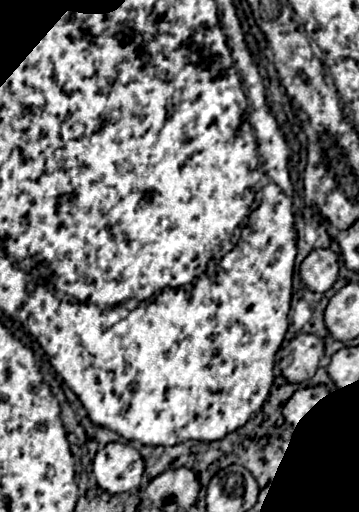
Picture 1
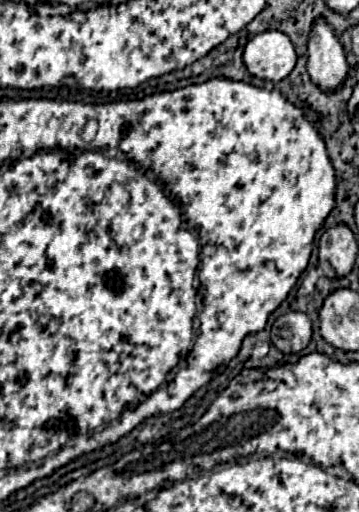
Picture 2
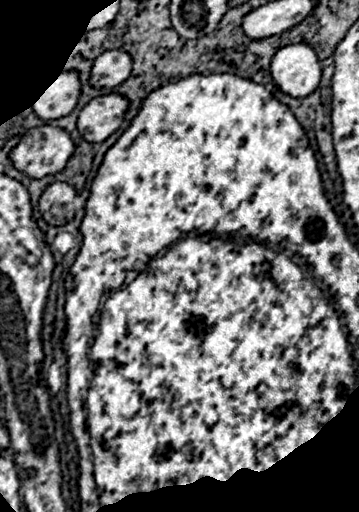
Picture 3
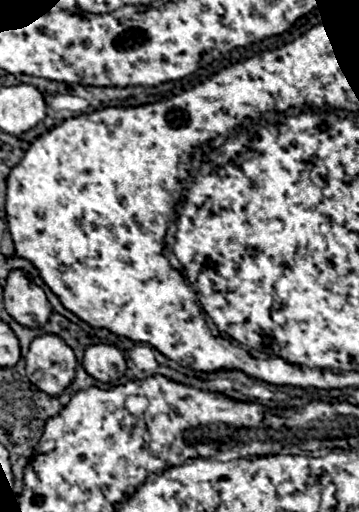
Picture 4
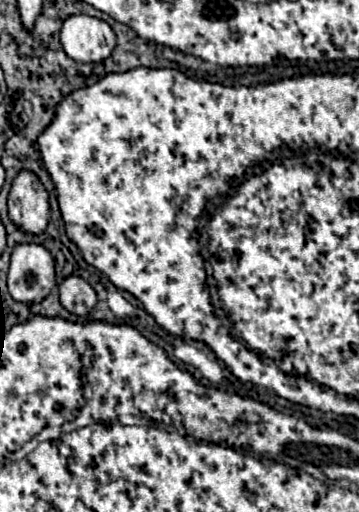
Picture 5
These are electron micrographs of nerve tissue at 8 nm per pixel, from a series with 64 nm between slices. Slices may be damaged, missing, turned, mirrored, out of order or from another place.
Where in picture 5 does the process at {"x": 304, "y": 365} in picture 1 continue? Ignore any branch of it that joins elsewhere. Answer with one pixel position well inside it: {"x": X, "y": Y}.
{"x": 28, "y": 202}

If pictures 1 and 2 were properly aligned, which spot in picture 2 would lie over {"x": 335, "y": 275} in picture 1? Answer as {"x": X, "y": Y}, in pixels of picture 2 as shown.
{"x": 308, "y": 344}

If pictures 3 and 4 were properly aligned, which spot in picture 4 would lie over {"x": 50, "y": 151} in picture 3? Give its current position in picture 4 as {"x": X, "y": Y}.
{"x": 53, "y": 365}

